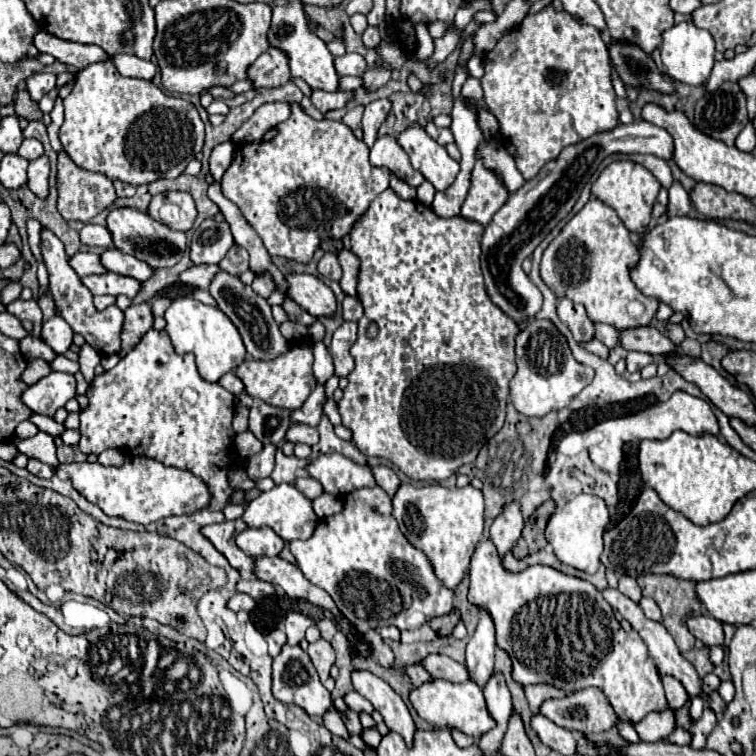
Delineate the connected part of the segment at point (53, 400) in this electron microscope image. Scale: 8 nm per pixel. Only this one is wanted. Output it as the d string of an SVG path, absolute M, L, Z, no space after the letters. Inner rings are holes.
M51 371L21 393L21 401L35 413L53 417L75 395L75 379L69 373Z

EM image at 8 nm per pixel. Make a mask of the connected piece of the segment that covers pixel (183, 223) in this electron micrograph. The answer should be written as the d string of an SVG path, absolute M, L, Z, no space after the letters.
M165 191L151 199L147 213L177 231L189 231L197 217L193 197L183 191Z

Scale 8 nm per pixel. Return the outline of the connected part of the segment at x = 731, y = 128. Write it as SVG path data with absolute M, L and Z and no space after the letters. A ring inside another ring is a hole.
M727 81L713 93L705 93L695 105L695 127L705 135L733 145L739 131L749 123L745 93L737 81Z

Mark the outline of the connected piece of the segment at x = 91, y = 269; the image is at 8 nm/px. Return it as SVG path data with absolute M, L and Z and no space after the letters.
M75 253L75 255L69 259L69 265L75 269L75 273L77 273L79 277L95 275L95 273L105 273L105 267L101 265L97 253Z

